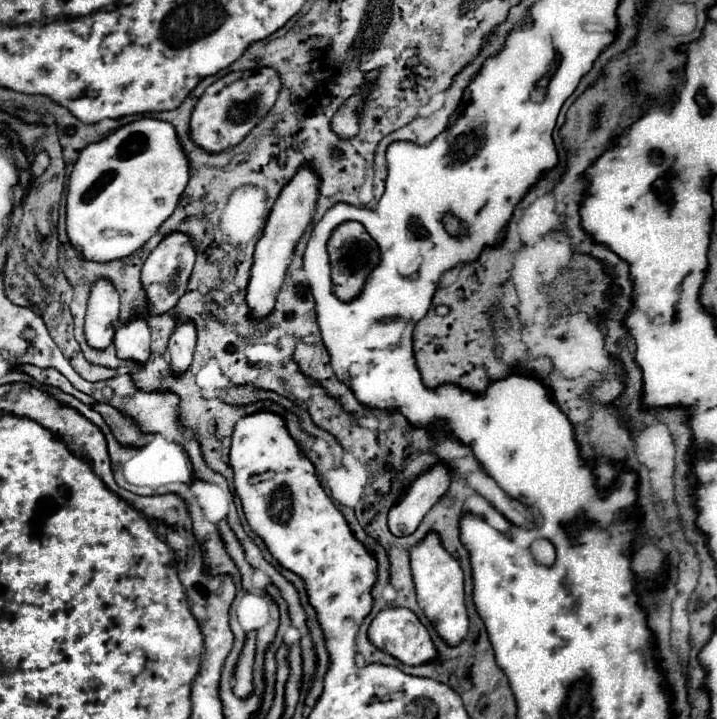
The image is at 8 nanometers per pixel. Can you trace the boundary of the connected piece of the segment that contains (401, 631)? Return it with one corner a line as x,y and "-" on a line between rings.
391,606
391,608
381,610
369,626
369,640
379,650
395,656
397,660
401,660
403,664
409,664
409,666
427,664
427,662
433,662
433,658
437,658
437,648
427,632
427,628
419,622
419,618
409,608

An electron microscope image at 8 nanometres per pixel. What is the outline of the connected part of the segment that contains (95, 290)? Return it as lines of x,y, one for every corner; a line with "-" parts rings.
99,278
91,286
85,316
85,338
89,346
107,348
113,342
117,326
119,326
119,294
109,280

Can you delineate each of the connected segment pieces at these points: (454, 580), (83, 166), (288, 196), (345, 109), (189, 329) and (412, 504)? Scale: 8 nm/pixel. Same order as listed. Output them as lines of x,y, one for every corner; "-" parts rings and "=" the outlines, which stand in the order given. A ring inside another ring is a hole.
425,534
425,538
421,538
409,552
419,606
447,644
459,644
469,629
463,594
463,570
459,562
445,550
445,546
441,546
441,538
437,538
437,534
=
139,118
135,122
117,128
103,140
85,146
69,176
67,234
71,244
79,246
87,260
97,262
119,260
133,254
173,214
187,182
189,182
189,160
185,158
177,132
173,130
173,126
169,126
169,122
155,118
=
305,164
295,178
281,190
269,218
265,224
265,232
261,240
257,242
255,256
253,256
253,268
251,268
251,280
247,286
247,304
251,306
251,316
253,318
265,318
273,306
277,292
283,284
283,278
287,274
287,266
291,262
295,244
303,236
305,228
309,226
313,214
315,214
315,202
319,198
319,178
317,174
=
351,96
335,114
331,126
341,138
353,138
357,134
357,106
359,104
361,104
361,96
=
181,320
169,338
171,368
175,374
181,374
191,366
195,342
197,342
197,328
189,320
=
437,462
429,470
425,470
421,478
407,486
405,494
391,508
389,530
395,536
413,534
423,516
431,510
431,506
447,492
449,484
451,474
443,462

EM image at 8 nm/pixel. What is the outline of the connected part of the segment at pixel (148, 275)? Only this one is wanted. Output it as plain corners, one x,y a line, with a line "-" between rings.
173,232
159,242
159,246
149,254
141,270
141,282
149,300
149,314
165,314
175,308
177,300
183,296
187,288
187,280
191,276
193,264
195,264
195,246
189,234

